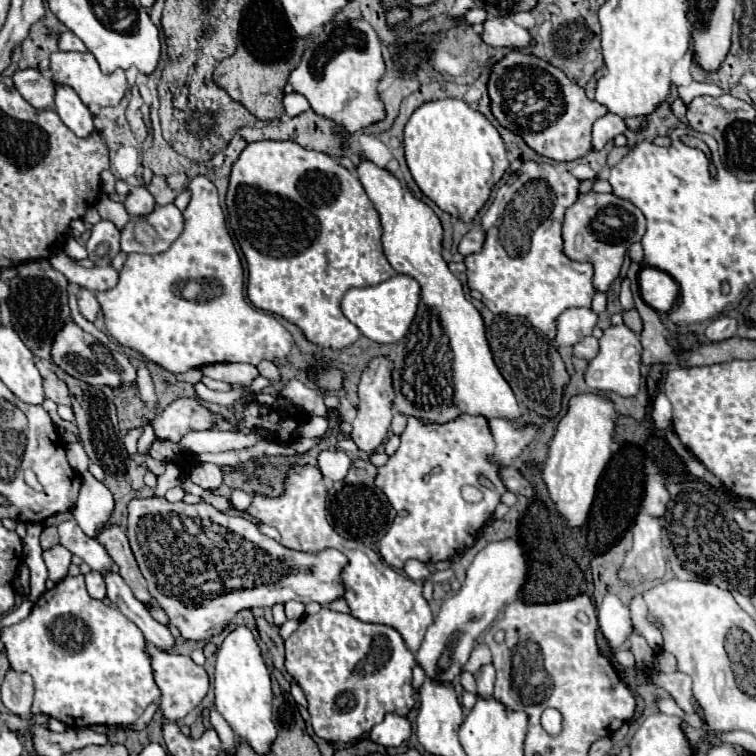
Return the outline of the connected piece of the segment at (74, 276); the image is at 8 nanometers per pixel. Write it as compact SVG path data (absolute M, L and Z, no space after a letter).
M57 252L55 256L51 256L51 264L55 270L59 270L61 274L67 276L69 282L93 290L93 292L103 292L103 290L111 290L117 286L119 280L119 272L113 266L105 266L105 268L83 268L73 264L65 252Z

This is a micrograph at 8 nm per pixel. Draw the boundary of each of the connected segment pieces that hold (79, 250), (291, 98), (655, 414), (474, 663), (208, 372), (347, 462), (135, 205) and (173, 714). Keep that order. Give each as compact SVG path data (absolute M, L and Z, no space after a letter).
M69 238L63 250L65 250L71 258L77 258L77 260L87 258L87 250L85 250L85 246L83 246L79 240L75 240L75 238Z
M287 94L285 96L285 100L283 100L283 106L285 106L285 114L287 116L299 116L299 114L303 114L307 108L309 108L309 102L301 96L301 94Z
M659 394L653 400L651 418L653 418L657 428L669 428L671 426L671 402L669 402L669 398L665 394Z
M477 642L475 648L473 648L473 652L471 652L471 658L469 658L469 662L465 664L463 670L467 670L467 672L477 672L477 670L479 670L481 666L485 666L485 664L491 664L491 650L487 648L487 644Z
M211 364L211 366L203 366L201 368L205 376L213 378L213 380L221 380L221 382L229 382L229 384L249 384L259 372L255 366L251 364Z
M325 450L319 454L319 470L329 482L343 480L347 476L349 466L351 466L351 458L343 450L335 450L335 452Z
M143 186L133 188L131 194L125 198L125 210L129 212L129 216L147 216L153 208L155 208L155 200L149 194L149 190Z
M147 644L147 652L151 654L151 662L153 662L153 670L155 670L155 682L161 690L161 714L165 720L171 722L179 722L181 718L185 718L191 710L197 708L197 704L205 698L207 690L209 690L209 678L203 666L197 666L189 656L171 656L167 652L161 652L159 648Z

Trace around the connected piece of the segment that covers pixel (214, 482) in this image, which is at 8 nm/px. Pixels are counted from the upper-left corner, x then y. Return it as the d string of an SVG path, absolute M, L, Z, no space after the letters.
M193 464L189 468L189 480L205 490L217 490L223 484L223 474L217 464Z

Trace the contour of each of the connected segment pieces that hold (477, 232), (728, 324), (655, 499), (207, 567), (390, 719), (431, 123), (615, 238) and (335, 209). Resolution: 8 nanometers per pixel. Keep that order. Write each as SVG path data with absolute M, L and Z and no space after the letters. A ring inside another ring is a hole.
M473 228L473 230L469 230L469 232L463 236L463 240L459 242L459 252L461 252L463 256L469 256L469 254L473 254L473 252L479 252L479 250L483 248L483 240L485 240L485 232L483 232L481 228Z
M721 316L721 318L713 320L705 328L705 338L709 342L721 342L721 340L727 340L727 338L735 336L735 332L737 332L737 320L727 318L727 316Z
M657 474L653 478L647 478L647 488L645 488L645 500L643 500L643 508L647 514L655 516L655 518L663 518L665 514L665 506L669 502L669 492L665 488L663 478Z
M165 498L131 500L127 538L151 596L187 640L207 642L211 636L223 632L243 608L271 608L289 600L327 606L345 596L341 580L343 566L349 562L345 554L335 548L327 548L319 554L285 548L263 536L255 522L237 514L223 514L207 502L189 506L185 502L171 504ZM237 566L247 568L247 576L243 578L247 584L231 590L231 572L239 570ZM197 578L217 578L207 582L221 582L223 588L213 598L195 604L189 600L191 594L199 594L199 590L201 594L205 592L195 584Z
M387 714L385 720L381 724L377 724L369 738L385 748L389 746L401 746L403 742L407 742L411 736L411 724L405 716L397 716L397 714Z
M457 98L421 104L405 124L405 158L421 192L447 214L471 222L489 200L491 188L509 168L497 128L467 102Z
M587 192L579 194L577 202L567 210L563 222L563 252L573 262L589 262L595 268L593 286L597 292L607 292L621 272L627 248L639 242L645 234L645 216L631 202L613 194Z
M263 140L263 142L253 142L249 144L243 154L239 156L239 160L233 164L233 172L231 172L231 182L229 182L229 192L227 192L227 210L229 210L229 224L233 228L233 234L241 246L241 252L247 260L247 298L249 302L265 312L277 314L281 318L285 318L287 322L295 324L303 336L313 342L317 348L333 348L333 350L343 350L349 348L351 344L355 344L361 338L361 330L351 324L343 312L341 312L341 298L349 288L355 286L377 286L389 278L393 278L397 272L391 268L391 264L387 262L383 248L381 248L381 222L379 222L379 214L373 208L369 196L365 194L359 178L355 174L351 174L347 168L343 168L337 160L333 160L327 154L315 152L315 150L305 150L295 142L273 142L273 140Z

